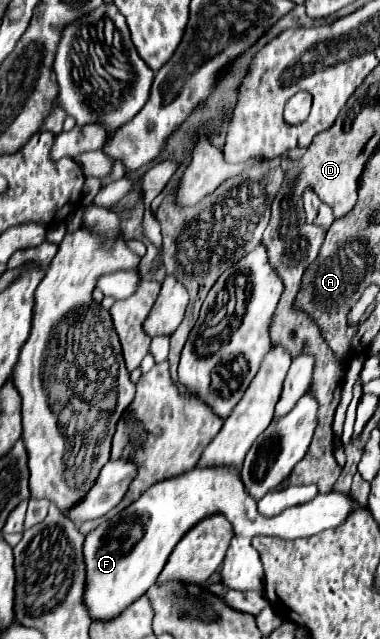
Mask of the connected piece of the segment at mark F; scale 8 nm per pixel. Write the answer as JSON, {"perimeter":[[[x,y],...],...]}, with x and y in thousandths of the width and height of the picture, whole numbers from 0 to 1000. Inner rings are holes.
{"perimeter":[[[553,729],[505,732],[447,751],[426,751],[389,764],[358,786],[305,804],[295,814],[263,820],[226,839],[221,876],[226,876],[226,926],[221,942],[237,967],[289,970],[332,955],[353,939],[384,930],[426,895],[447,864],[479,845],[479,839],[558,804],[589,804],[616,823],[616,839],[587,876],[582,894],[589,917],[611,923],[689,923],[689,883],[679,864],[658,845],[684,836],[732,839],[753,845],[826,839],[847,829],[895,823],[932,795],[932,782],[895,770],[837,773],[805,789],[768,792],[726,811],[679,804],[674,782],[647,770],[632,739],[616,729]]]}

